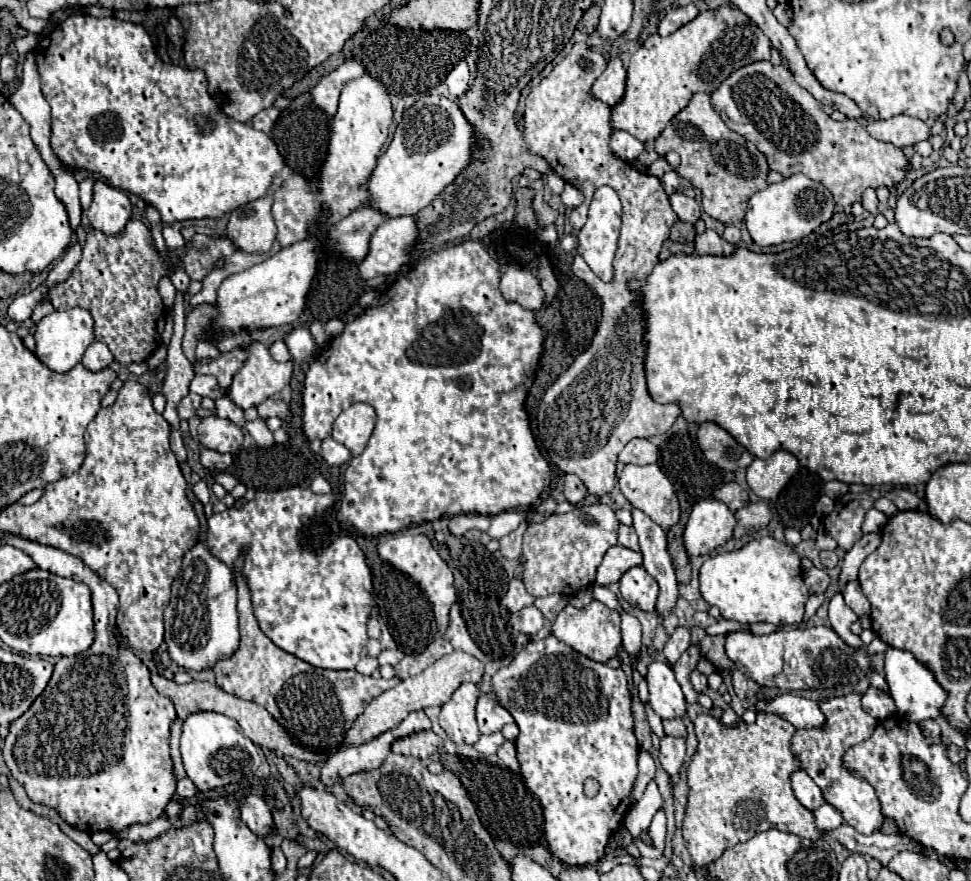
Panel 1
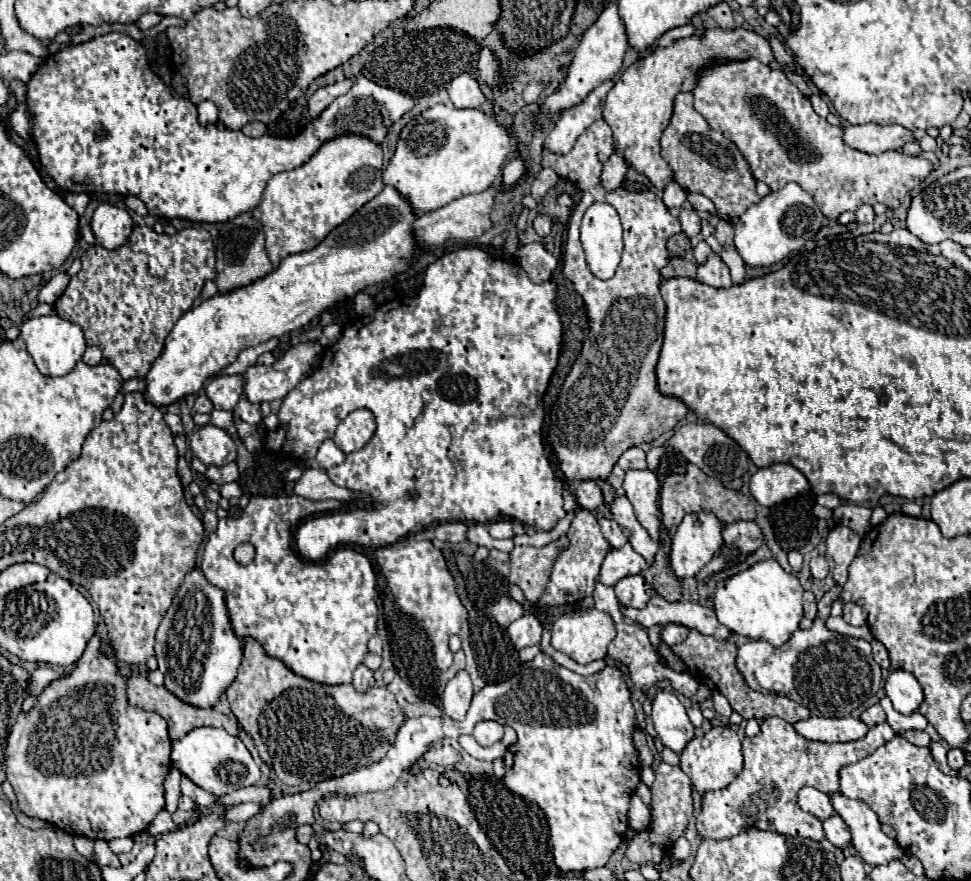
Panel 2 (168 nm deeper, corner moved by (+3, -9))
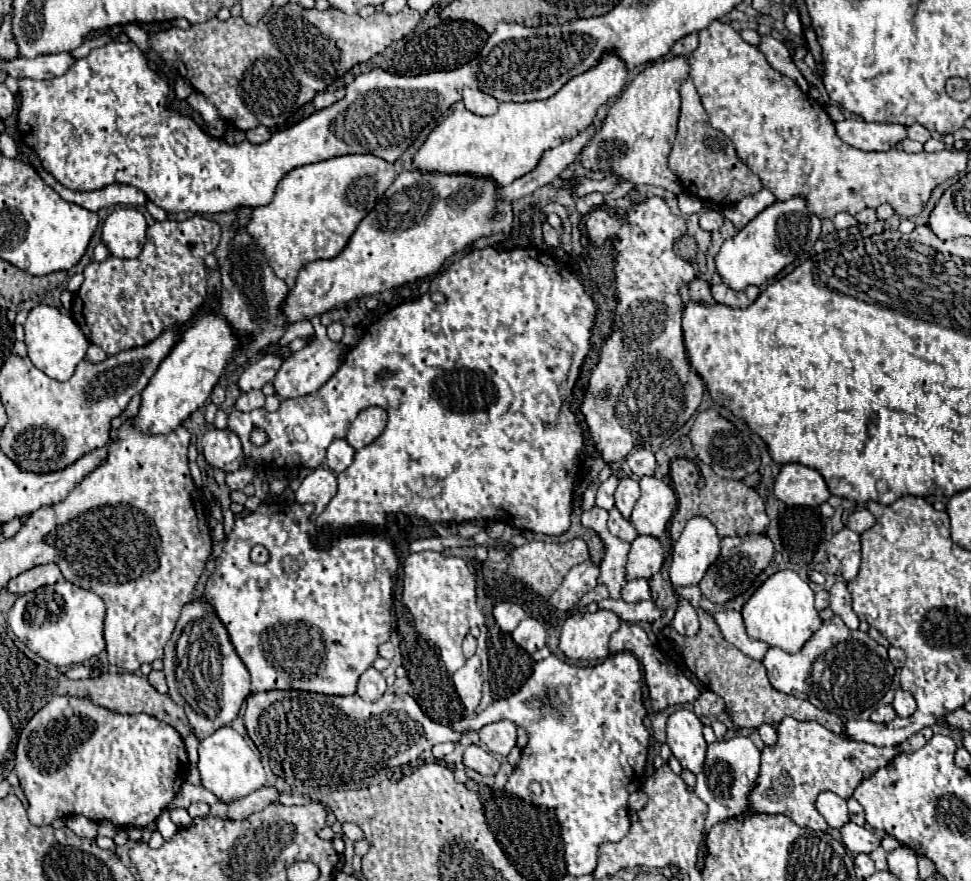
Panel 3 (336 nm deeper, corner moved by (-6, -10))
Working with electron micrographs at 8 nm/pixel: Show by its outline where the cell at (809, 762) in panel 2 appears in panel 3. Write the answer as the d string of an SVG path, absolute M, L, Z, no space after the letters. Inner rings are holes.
M783 718L777 734L777 744L761 752L761 774L749 796L749 812L785 814L799 826L811 830L827 830L825 818L815 808L815 800L821 792L831 790L848 800L859 782L873 776L899 754L899 746L879 748L867 742L843 740L817 722L799 722L795 718Z

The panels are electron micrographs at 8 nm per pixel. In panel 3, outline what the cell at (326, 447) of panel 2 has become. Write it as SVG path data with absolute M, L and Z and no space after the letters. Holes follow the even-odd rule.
M335 440L327 448L327 466L339 474L353 462L353 456L355 456L355 450L353 446L349 446L347 440Z

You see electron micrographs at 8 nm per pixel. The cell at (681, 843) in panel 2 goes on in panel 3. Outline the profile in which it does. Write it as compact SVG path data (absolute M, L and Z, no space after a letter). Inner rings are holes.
M747 736L715 742L707 748L705 770L697 776L697 786L695 786L695 794L709 806L703 832L708 832L709 828L719 820L739 816L747 810L747 798L757 782L759 766L761 766L761 752L755 748L755 744Z

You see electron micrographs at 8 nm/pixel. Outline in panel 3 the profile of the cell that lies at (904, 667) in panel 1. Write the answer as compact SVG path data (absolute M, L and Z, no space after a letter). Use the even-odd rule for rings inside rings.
M899 688L899 690L895 692L893 708L895 708L897 716L901 716L901 718L907 718L907 716L911 716L911 714L915 712L917 704L915 704L915 698L913 698L909 692L905 692L905 690L901 690L901 688Z

